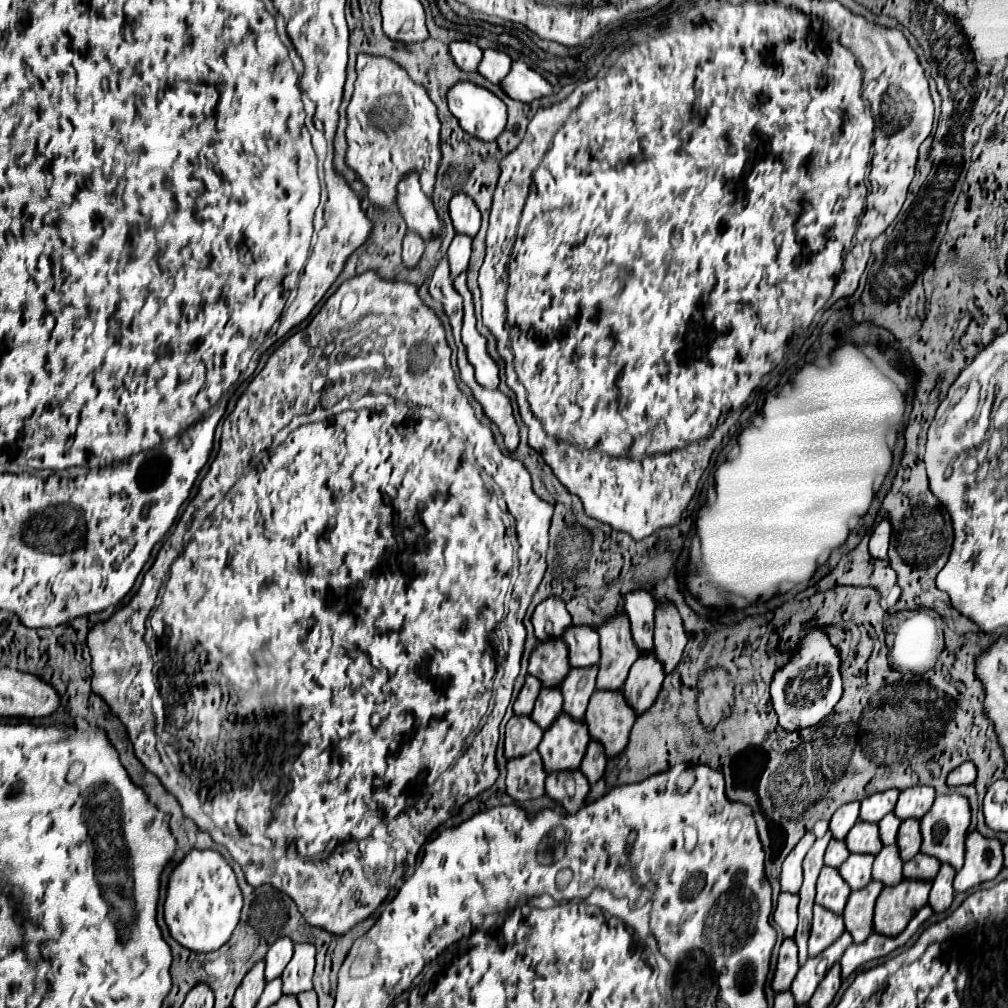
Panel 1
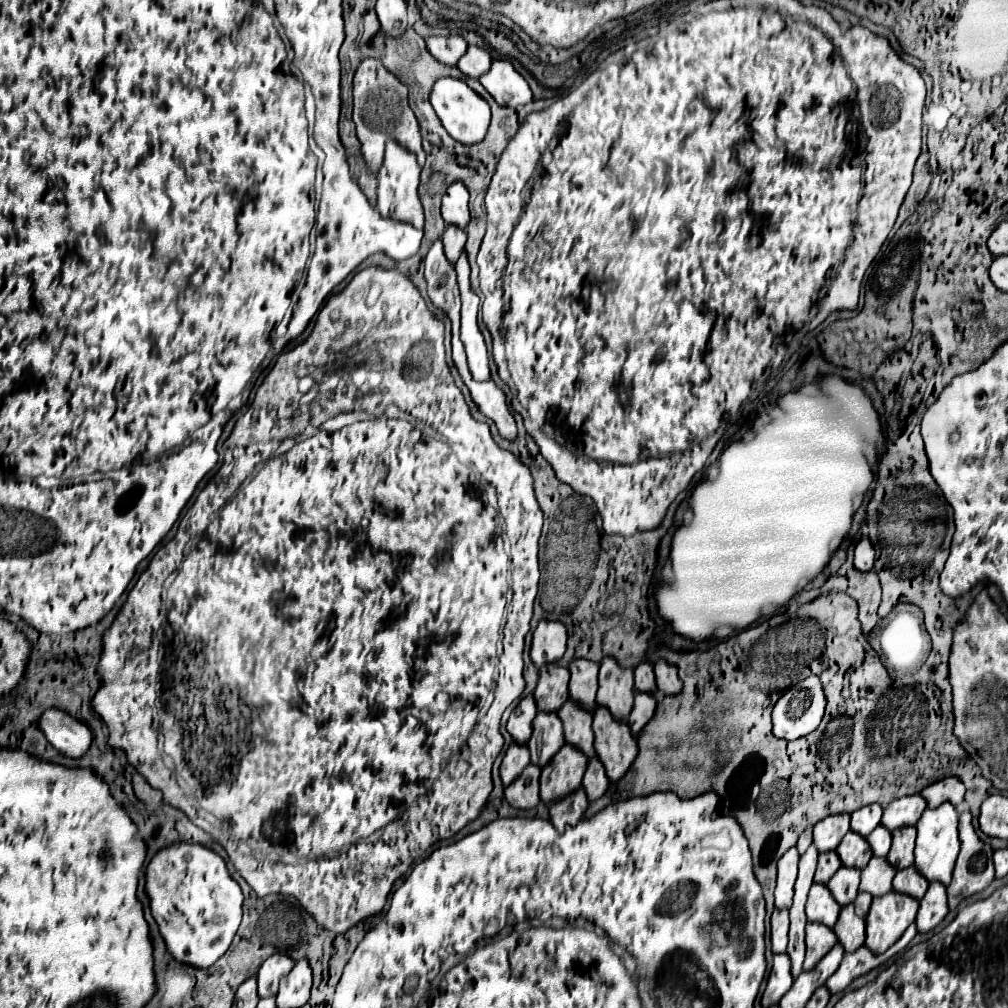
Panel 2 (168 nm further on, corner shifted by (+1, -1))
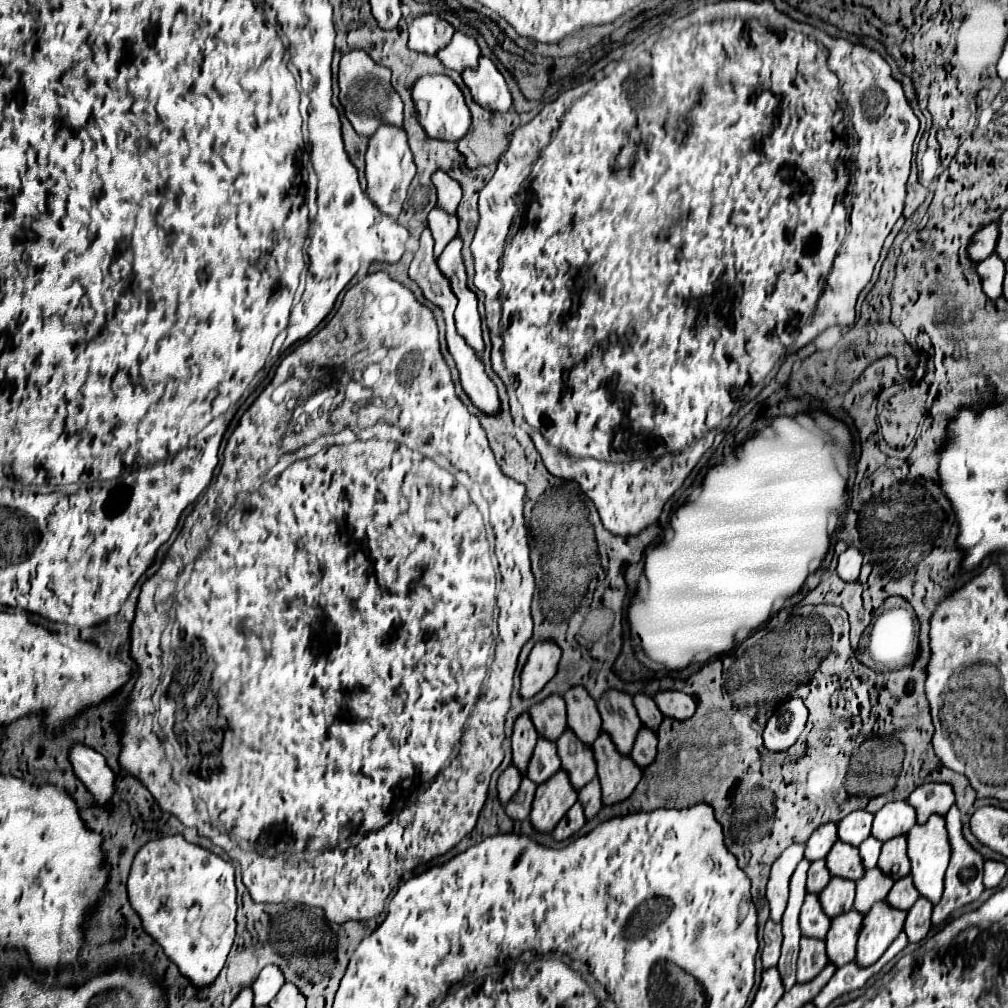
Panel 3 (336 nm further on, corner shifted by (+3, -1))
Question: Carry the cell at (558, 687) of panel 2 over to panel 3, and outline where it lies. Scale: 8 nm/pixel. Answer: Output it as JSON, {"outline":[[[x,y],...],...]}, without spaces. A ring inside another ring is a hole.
{"outline":[[[548,695],[542,701],[534,703],[530,707],[530,717],[536,725],[538,735],[550,737],[556,741],[560,733],[566,729],[566,705],[560,695]]]}

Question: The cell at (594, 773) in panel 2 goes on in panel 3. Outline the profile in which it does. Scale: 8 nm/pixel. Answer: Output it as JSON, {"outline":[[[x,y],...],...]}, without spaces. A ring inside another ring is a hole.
{"outline":[[[594,777],[588,785],[578,789],[578,801],[584,805],[584,813],[588,819],[592,819],[600,807],[602,807],[602,791],[600,791],[600,781]]]}

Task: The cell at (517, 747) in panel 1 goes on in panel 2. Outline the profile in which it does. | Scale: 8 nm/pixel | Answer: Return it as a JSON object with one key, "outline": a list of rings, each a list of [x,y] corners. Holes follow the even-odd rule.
{"outline":[[[512,743],[510,749],[506,751],[504,759],[502,759],[502,765],[500,765],[500,777],[502,777],[504,787],[508,787],[516,777],[520,777],[522,769],[524,769],[528,763],[530,763],[528,747],[526,747],[526,745],[516,745],[516,743]]]}

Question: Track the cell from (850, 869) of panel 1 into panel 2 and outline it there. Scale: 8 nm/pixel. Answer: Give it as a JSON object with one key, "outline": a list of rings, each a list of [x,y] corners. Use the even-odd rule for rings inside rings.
{"outline":[[[852,867],[838,869],[836,875],[826,883],[832,897],[842,907],[848,905],[850,901],[854,901],[854,897],[858,895],[858,885],[860,885],[860,871],[852,869]]]}

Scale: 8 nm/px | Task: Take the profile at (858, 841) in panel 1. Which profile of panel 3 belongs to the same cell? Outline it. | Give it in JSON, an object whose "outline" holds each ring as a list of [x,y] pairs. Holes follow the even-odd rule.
{"outline":[[[836,841],[836,845],[830,849],[826,857],[826,867],[834,877],[846,877],[852,881],[864,875],[864,865],[858,847],[848,845],[844,841]]]}

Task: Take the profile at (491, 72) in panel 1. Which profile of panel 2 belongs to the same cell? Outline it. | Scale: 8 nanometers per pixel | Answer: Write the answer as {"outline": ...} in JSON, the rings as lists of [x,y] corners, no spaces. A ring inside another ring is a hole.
{"outline":[[[468,45],[468,51],[464,53],[464,57],[460,57],[456,67],[468,77],[480,77],[490,69],[490,61],[492,57],[488,51],[476,45]]]}

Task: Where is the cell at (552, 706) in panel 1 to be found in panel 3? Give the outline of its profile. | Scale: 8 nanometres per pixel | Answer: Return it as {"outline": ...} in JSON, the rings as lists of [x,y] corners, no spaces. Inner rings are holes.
{"outline":[[[538,737],[532,759],[528,763],[526,777],[532,779],[536,785],[540,785],[546,779],[550,779],[558,769],[560,769],[560,757],[556,753],[556,743],[552,743],[546,737]]]}

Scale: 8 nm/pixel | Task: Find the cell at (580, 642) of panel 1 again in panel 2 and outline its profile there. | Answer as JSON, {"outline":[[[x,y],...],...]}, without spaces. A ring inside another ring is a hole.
{"outline":[[[574,659],[570,663],[570,699],[594,713],[598,689],[598,663],[588,659]]]}

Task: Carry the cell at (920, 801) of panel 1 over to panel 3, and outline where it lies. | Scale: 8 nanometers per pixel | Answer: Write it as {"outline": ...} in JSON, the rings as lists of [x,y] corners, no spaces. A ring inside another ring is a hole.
{"outline":[[[890,801],[876,815],[872,835],[880,841],[908,833],[916,825],[916,809],[908,801]]]}

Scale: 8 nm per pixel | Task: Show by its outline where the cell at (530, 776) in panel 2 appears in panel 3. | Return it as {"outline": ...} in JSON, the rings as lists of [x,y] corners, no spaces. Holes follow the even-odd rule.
{"outline":[[[522,777],[520,789],[514,793],[514,797],[506,803],[506,813],[508,817],[512,817],[514,821],[524,821],[530,811],[532,811],[532,799],[534,799],[534,791],[536,791],[536,783],[530,781],[528,777]]]}

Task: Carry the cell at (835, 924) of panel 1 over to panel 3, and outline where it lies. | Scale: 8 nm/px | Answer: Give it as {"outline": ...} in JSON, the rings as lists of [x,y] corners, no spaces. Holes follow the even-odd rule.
{"outline":[[[802,937],[800,939],[800,957],[798,957],[798,983],[812,981],[824,965],[828,963],[826,943],[822,939]]]}

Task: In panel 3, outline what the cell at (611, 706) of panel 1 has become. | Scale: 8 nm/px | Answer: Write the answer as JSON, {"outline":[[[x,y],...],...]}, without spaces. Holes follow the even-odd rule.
{"outline":[[[600,731],[592,745],[598,763],[598,777],[602,785],[604,805],[626,799],[638,785],[642,771],[630,755],[622,755],[606,731]]]}

